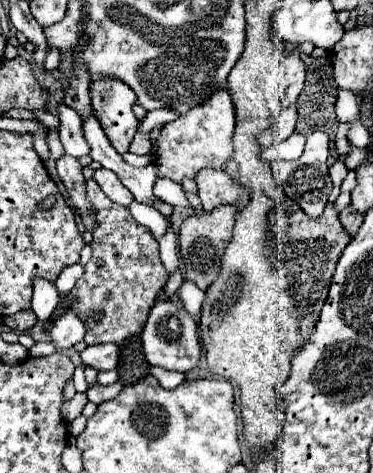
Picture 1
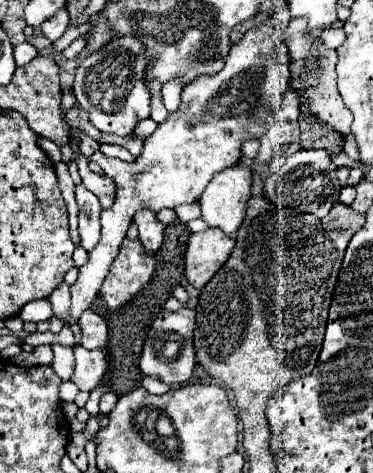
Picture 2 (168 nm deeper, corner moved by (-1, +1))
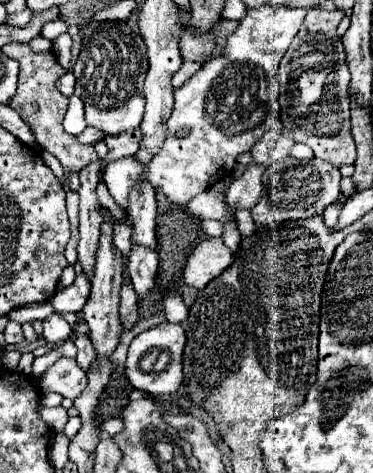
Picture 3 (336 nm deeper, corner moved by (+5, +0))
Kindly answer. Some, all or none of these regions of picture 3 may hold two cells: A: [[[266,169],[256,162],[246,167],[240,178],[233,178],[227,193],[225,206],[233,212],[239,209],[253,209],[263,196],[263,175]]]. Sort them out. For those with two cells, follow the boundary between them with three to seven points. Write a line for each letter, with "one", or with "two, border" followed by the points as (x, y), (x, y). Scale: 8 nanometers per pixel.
A: one

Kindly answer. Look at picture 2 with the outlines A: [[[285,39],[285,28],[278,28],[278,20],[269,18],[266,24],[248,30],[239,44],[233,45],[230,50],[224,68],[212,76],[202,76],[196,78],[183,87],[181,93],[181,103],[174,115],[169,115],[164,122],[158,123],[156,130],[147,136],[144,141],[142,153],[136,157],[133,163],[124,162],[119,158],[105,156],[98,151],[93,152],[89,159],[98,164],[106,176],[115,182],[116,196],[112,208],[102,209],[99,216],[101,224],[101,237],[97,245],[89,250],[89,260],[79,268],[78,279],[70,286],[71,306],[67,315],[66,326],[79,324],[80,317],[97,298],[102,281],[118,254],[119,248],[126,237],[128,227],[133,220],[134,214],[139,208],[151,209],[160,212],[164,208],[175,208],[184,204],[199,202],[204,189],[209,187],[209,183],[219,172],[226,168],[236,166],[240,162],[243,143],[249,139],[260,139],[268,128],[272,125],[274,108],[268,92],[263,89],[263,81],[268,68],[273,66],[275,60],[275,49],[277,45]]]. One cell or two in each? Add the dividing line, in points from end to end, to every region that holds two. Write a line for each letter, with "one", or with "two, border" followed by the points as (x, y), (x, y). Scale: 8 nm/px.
A: one

